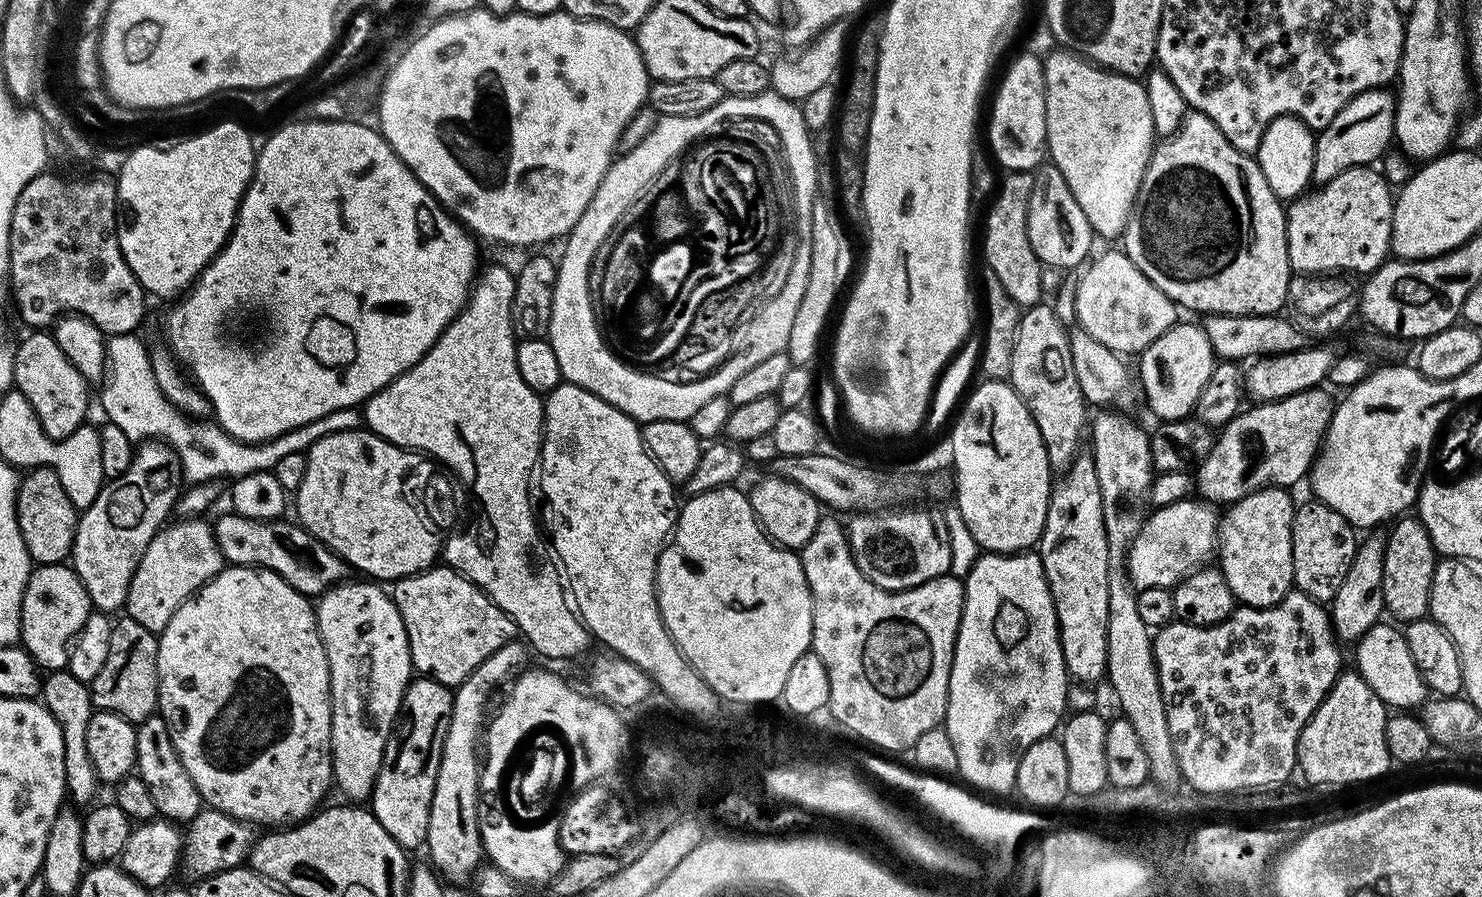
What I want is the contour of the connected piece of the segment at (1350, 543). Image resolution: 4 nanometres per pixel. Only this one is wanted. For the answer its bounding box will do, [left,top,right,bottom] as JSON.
[1292,502,1358,602]

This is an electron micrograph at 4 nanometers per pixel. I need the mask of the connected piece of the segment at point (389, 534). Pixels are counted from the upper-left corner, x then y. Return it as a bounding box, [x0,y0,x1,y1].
[295,426,442,582]

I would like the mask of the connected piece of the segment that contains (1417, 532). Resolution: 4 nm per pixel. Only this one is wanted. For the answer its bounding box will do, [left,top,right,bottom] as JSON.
[1383,516,1436,624]

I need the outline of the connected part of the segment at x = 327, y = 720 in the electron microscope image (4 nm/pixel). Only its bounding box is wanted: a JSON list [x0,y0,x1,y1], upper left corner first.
[156,566,334,826]

